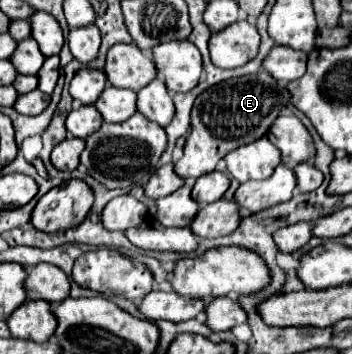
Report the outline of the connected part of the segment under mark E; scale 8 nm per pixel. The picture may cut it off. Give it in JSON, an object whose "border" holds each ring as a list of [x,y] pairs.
{"border":[[[264,69],[206,89],[192,107],[192,133],[186,139],[184,155],[174,163],[176,175],[182,179],[198,179],[214,171],[218,161],[230,151],[264,137],[286,103],[290,103],[286,83],[272,79]]]}

